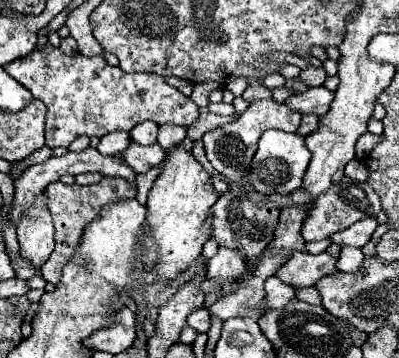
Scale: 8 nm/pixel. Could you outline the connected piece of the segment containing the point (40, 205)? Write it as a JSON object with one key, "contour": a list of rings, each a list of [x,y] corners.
{"contour":[[[44,193],[36,195],[36,201],[30,205],[24,217],[26,219],[18,223],[20,227],[16,227],[20,255],[40,273],[42,263],[46,263],[46,259],[54,251],[54,225],[46,207]]]}

